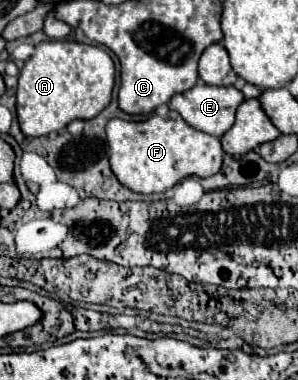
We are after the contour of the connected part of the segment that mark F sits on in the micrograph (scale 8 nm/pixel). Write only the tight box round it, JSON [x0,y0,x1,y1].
[106,111,222,193]

